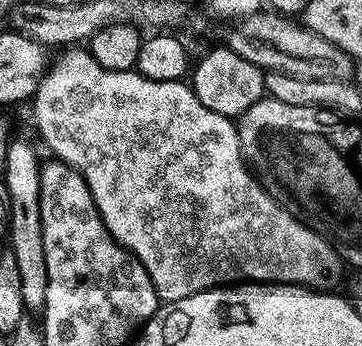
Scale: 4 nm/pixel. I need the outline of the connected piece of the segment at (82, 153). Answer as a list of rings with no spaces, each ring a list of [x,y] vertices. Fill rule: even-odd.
[[[69,48],[57,58],[57,63],[50,65],[41,83],[37,85],[37,93],[31,99],[33,105],[33,122],[41,133],[41,138],[53,149],[52,157],[67,163],[72,170],[83,176],[87,188],[97,205],[99,216],[109,230],[109,234],[120,246],[124,246],[134,258],[139,259],[147,276],[151,276],[151,284],[155,288],[158,299],[162,303],[178,302],[187,296],[195,296],[195,292],[211,290],[222,284],[233,284],[238,280],[250,282],[268,282],[270,284],[288,284],[293,288],[329,288],[341,274],[343,263],[337,251],[320,238],[318,234],[300,222],[293,211],[279,204],[269,195],[269,191],[258,181],[250,165],[241,151],[241,137],[232,118],[226,118],[219,112],[211,112],[195,96],[192,85],[184,81],[160,82],[151,80],[132,70],[108,70],[103,68],[85,48]]]

